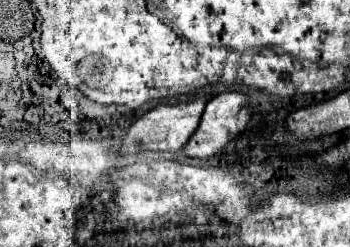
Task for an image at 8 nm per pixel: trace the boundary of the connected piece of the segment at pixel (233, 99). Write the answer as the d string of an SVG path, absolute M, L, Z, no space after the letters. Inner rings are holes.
M221 92L221 94L217 94L215 98L211 98L207 102L201 124L195 130L195 134L191 136L191 140L187 142L187 146L183 148L183 152L191 158L209 158L209 156L219 154L225 148L225 144L245 128L249 118L251 118L251 108L247 104L245 94L241 94L241 92Z

